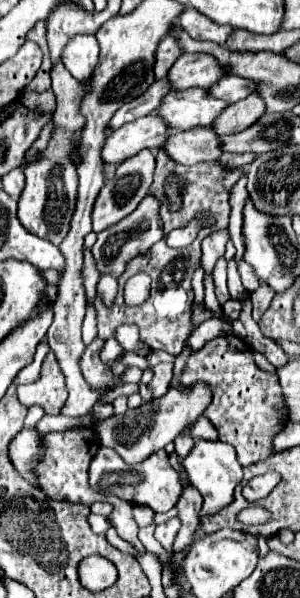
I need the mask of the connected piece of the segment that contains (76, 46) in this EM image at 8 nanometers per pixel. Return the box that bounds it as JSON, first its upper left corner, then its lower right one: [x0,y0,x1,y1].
[64,36,100,82]

